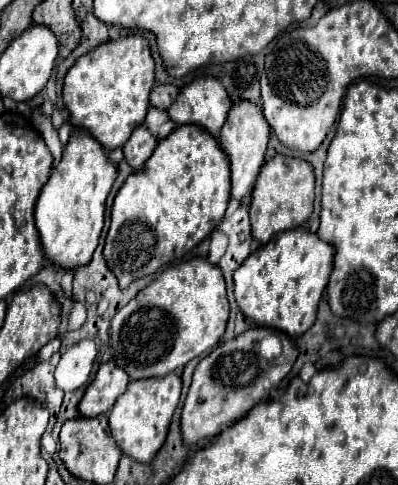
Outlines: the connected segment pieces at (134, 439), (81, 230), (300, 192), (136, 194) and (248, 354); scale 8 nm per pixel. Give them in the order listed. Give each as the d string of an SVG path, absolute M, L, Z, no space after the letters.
M175 372L163 378L129 382L125 394L115 402L115 406L109 412L111 434L125 456L137 462L151 462L155 458L155 454L159 452L167 438L171 416L179 404L179 396L181 396L181 378Z
M75 130L63 150L61 162L53 168L35 206L35 224L43 254L59 268L73 270L91 262L103 230L105 200L117 176L101 144L83 130Z
M275 156L273 160L265 162L251 194L251 236L259 244L267 244L275 234L307 222L313 212L313 188L315 176L309 162L291 156Z
M187 124L177 126L171 136L163 138L153 156L147 160L143 172L129 174L129 178L119 188L113 212L111 212L111 228L105 240L105 262L109 270L117 276L119 286L127 288L133 280L155 274L161 266L183 258L191 248L195 248L201 240L205 240L213 228L221 222L227 202L231 196L231 170L227 168L227 156L219 152L219 142L203 128Z
M251 328L229 342L219 342L195 368L193 382L181 410L181 438L187 448L199 446L201 440L217 436L223 426L247 416L259 402L269 400L269 392L291 372L297 360L297 348L281 334L283 350L275 360L261 360L257 346L267 334L267 328Z

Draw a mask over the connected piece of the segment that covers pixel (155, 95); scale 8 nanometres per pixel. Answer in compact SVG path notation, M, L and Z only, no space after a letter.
M157 84L153 90L151 90L151 106L153 108L159 108L159 110L167 110L173 102L175 102L175 98L177 98L177 94L179 94L179 90L175 88L175 86L171 86L171 84Z

